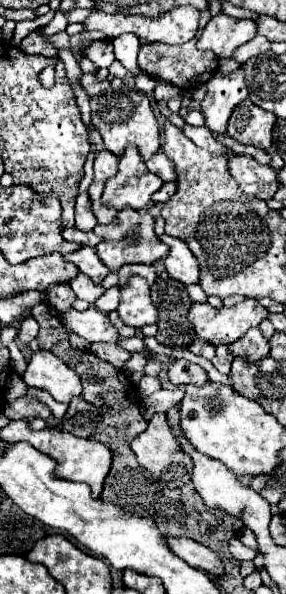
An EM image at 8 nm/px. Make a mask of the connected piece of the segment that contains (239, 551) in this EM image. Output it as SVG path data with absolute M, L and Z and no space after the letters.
M236 537L230 539L230 553L232 553L232 557L238 559L238 561L246 561L246 559L254 559L254 557L256 557L256 551L244 547Z

